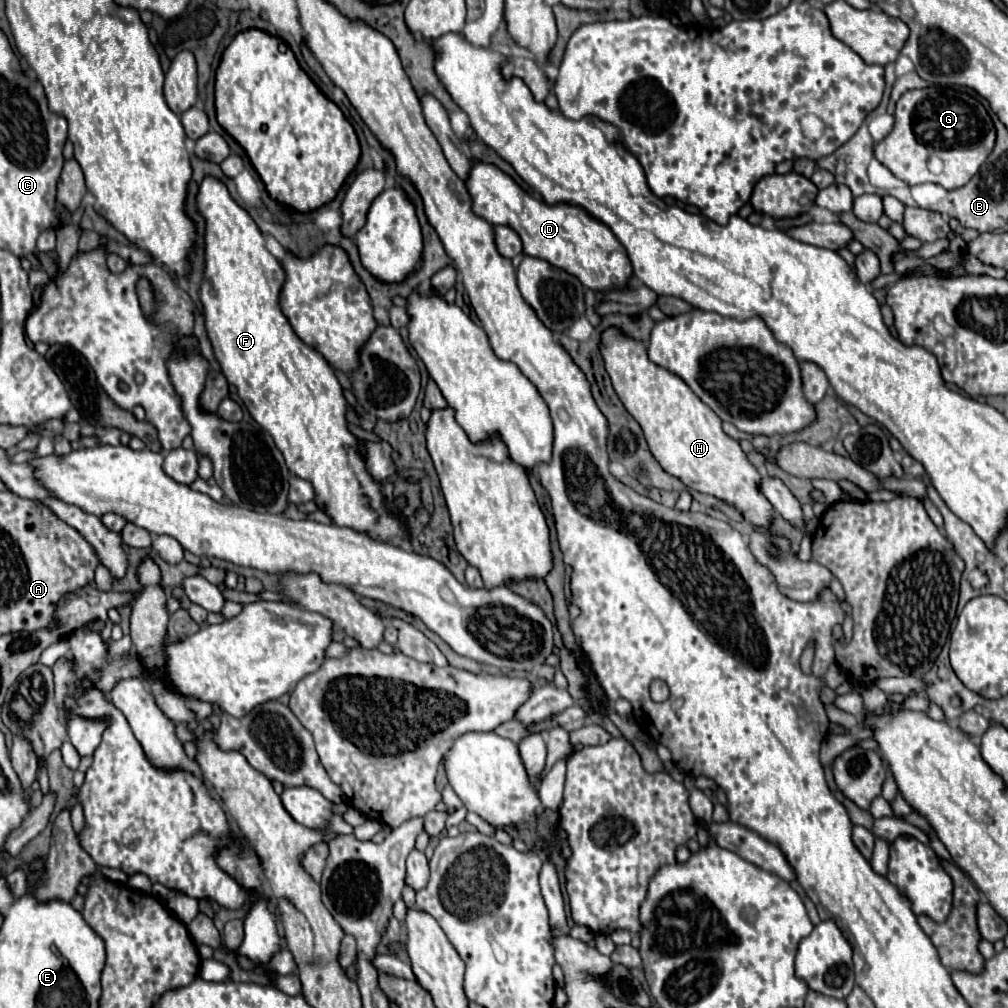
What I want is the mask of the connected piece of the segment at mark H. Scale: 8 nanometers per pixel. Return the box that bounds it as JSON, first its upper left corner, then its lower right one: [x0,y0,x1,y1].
[602,328,774,530]

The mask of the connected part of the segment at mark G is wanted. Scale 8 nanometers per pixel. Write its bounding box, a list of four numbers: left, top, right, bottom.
[874,86,996,190]

